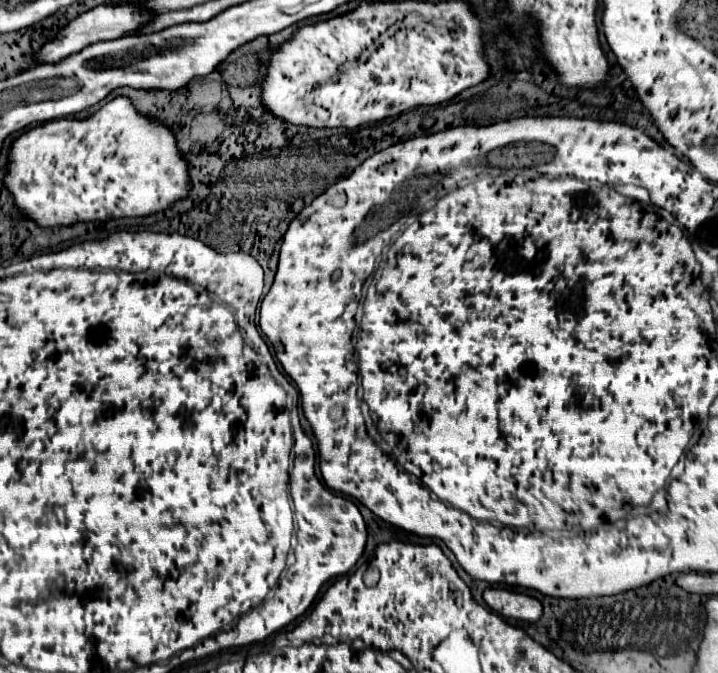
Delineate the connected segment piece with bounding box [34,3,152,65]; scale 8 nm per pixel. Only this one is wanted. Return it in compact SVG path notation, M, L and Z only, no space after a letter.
M100 5L88 13L82 13L78 15L74 21L70 21L52 41L44 43L42 49L34 55L34 63L40 65L40 63L60 63L64 61L66 57L74 55L74 53L80 53L80 49L84 49L86 45L92 45L96 41L112 41L112 39L118 39L122 37L126 31L132 31L132 29L138 29L142 23L150 21L152 17L148 17L148 13L140 13L140 5Z

